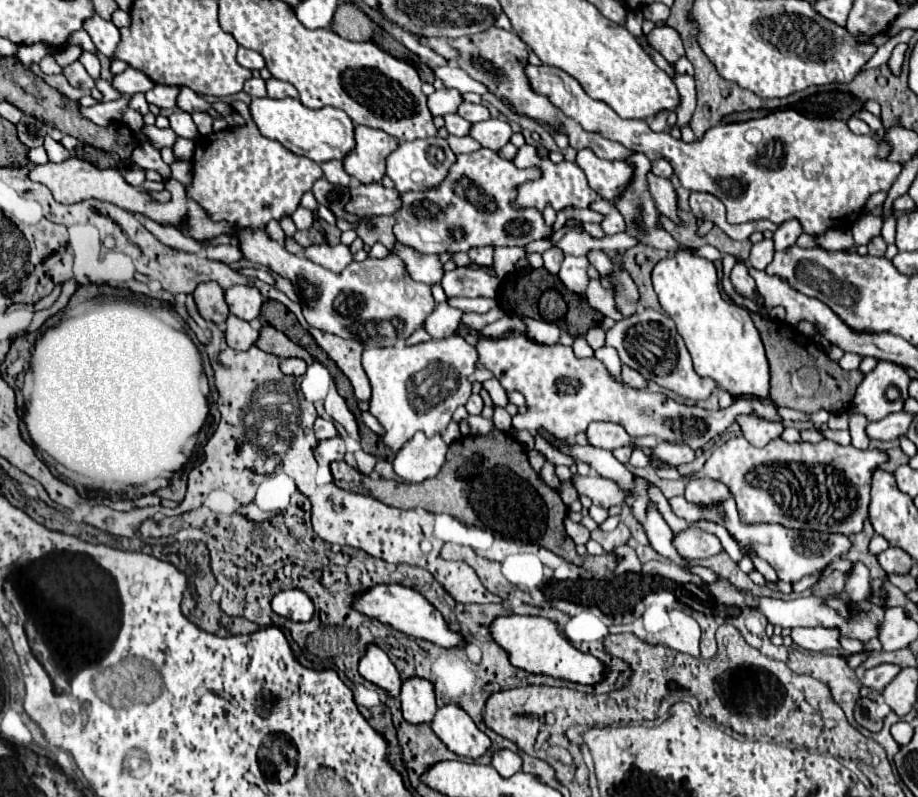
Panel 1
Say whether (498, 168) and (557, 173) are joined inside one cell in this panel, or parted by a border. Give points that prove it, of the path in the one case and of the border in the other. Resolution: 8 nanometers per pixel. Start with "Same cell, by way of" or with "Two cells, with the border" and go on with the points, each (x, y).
Two cells, with the border (513, 161), (517, 168), (538, 168), (540, 170), (539, 179), (523, 182), (516, 187), (516, 198), (512, 201), (512, 207), (515, 210), (520, 210)

